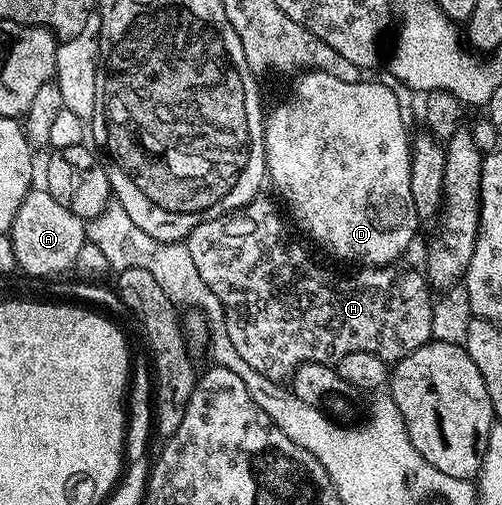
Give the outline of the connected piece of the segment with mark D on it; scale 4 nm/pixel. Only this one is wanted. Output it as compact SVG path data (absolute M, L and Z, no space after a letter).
M306 69L296 75L293 87L289 95L274 108L268 111L265 119L265 169L268 181L273 181L275 189L281 193L285 206L293 218L303 218L303 230L311 241L322 246L333 258L342 258L345 262L361 262L362 267L366 266L387 266L396 263L397 257L408 248L417 234L419 219L415 200L411 200L411 134L405 131L405 118L401 115L401 102L397 99L397 90L394 87L385 85L384 81L348 82L342 78L331 76L322 70Z

